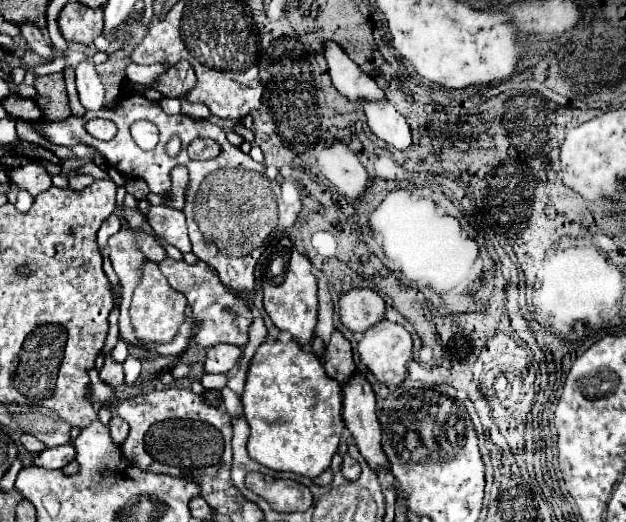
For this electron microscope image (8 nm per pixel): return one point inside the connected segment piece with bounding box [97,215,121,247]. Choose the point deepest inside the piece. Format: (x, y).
(110, 226)

